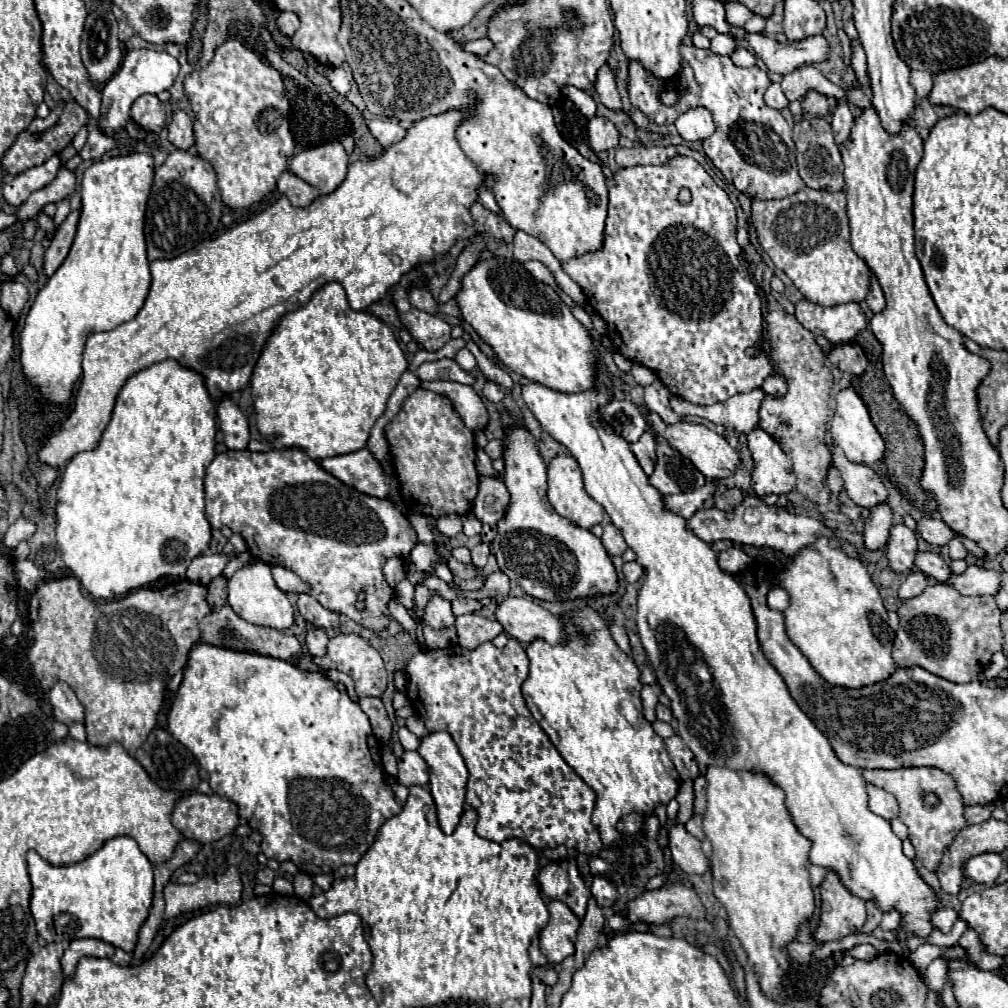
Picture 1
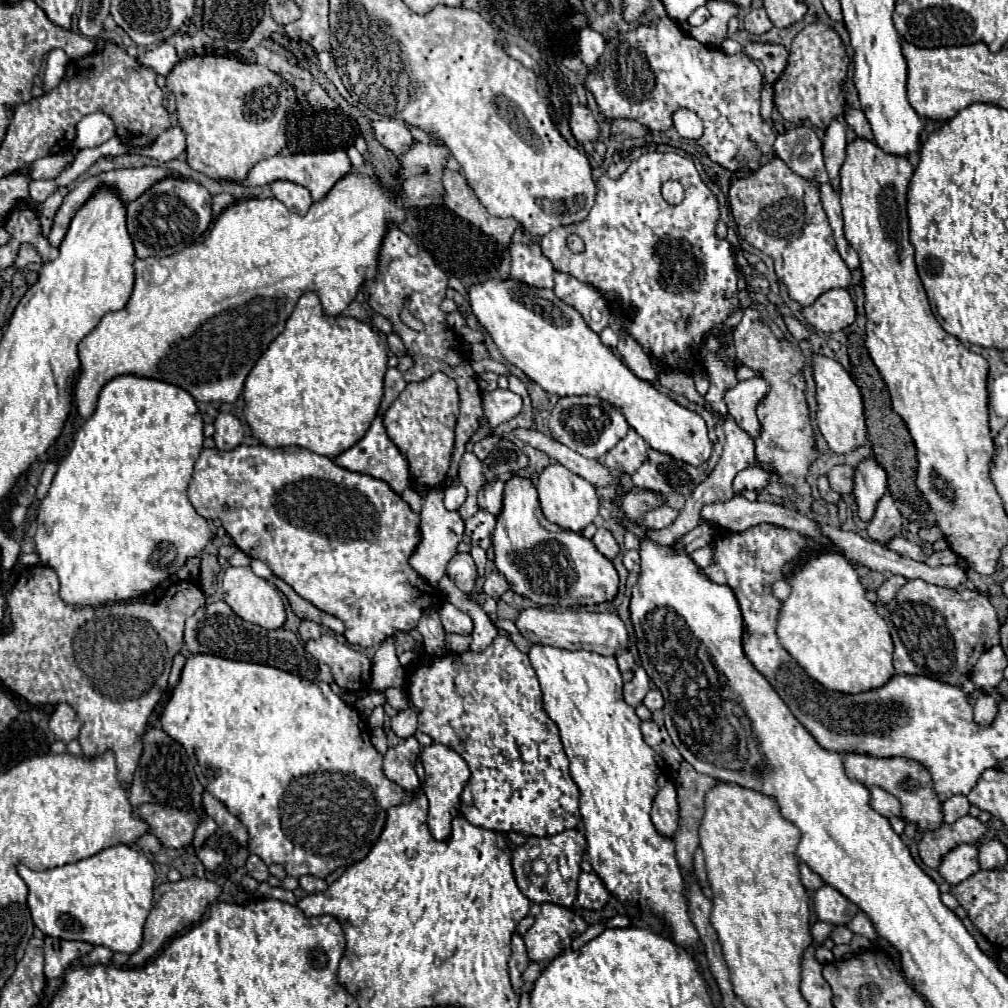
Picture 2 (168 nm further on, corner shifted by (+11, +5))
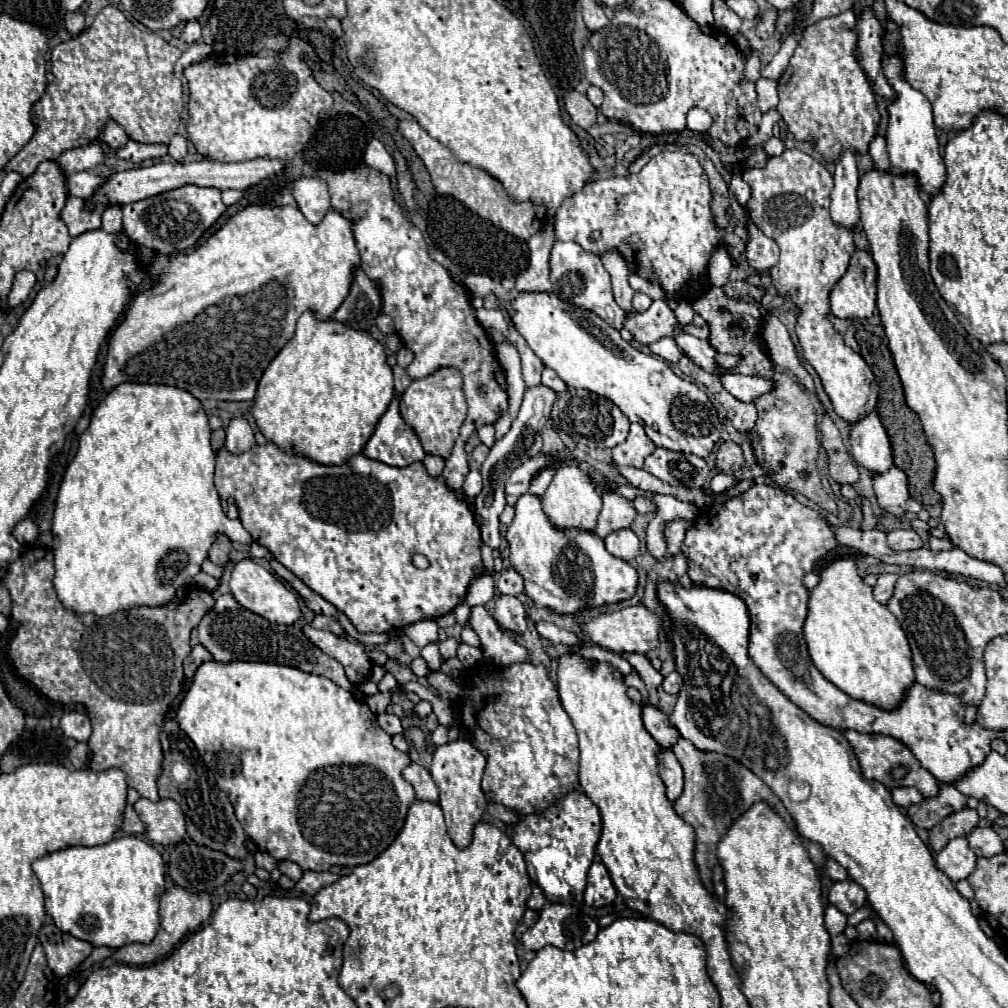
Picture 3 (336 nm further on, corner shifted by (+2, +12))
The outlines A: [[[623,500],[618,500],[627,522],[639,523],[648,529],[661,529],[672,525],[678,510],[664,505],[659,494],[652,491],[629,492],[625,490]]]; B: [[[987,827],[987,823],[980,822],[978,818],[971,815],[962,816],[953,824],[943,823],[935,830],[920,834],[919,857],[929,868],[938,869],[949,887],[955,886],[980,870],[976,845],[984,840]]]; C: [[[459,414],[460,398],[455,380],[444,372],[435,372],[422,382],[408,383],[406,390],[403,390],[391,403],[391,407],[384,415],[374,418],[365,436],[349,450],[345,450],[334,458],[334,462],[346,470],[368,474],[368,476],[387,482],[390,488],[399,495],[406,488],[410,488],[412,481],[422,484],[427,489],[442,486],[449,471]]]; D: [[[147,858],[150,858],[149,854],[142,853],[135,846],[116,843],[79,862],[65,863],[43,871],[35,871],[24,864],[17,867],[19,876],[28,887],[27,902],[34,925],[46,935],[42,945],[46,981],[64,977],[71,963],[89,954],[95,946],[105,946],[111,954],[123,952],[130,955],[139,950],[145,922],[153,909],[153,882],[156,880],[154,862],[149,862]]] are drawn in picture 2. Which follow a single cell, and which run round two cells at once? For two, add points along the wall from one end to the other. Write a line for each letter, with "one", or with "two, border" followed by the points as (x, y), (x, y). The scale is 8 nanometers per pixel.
A: two, border (663, 505), (649, 509), (638, 522)
B: two, border (975, 845), (972, 843), (959, 843), (955, 845), (940, 860), (938, 868)
C: two, border (383, 415), (382, 424), (386, 433), (408, 462), (409, 477), (412, 480)
D: two, border (46, 935), (60, 939), (86, 941), (93, 946)

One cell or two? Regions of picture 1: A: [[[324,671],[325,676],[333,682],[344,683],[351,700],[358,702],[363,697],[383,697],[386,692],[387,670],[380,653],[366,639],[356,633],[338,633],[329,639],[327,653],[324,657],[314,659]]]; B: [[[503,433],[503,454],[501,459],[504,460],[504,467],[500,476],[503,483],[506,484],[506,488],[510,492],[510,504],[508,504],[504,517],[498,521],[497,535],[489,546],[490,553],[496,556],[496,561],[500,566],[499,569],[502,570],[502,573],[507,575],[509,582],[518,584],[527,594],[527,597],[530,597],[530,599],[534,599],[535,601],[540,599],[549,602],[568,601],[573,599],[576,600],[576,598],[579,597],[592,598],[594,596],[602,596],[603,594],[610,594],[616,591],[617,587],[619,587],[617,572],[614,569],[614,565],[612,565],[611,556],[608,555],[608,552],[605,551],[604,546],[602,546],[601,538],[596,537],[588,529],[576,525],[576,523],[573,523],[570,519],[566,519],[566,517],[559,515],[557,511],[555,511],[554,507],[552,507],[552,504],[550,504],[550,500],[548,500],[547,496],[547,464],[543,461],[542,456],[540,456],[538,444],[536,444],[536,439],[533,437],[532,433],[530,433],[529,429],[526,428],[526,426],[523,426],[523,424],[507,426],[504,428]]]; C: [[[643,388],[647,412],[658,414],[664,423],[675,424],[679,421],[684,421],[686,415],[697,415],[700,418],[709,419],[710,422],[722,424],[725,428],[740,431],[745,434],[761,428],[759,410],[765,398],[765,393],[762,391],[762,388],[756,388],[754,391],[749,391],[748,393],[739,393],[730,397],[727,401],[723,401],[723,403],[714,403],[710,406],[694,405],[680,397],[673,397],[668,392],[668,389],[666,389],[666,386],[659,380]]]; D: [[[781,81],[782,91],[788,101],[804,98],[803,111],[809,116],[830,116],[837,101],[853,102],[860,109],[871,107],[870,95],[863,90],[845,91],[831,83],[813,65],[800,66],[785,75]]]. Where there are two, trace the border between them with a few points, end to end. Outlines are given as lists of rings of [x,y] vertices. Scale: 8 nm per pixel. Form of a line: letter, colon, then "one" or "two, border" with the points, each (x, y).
A: two, border (324, 671), (326, 669), (334, 669), (345, 672), (352, 679), (354, 692), (359, 697)
B: one
C: two, border (673, 397), (670, 400), (671, 408), (684, 416)
D: two, border (804, 98), (811, 90), (816, 90), (837, 100)

